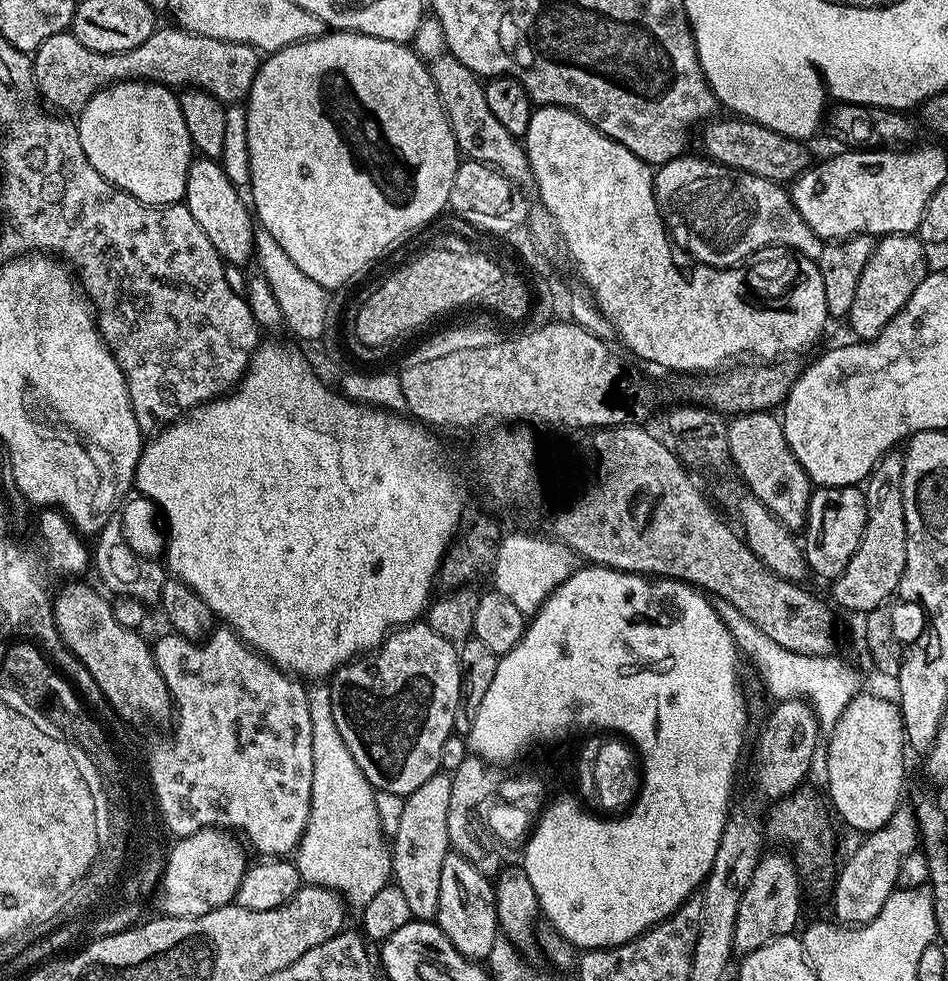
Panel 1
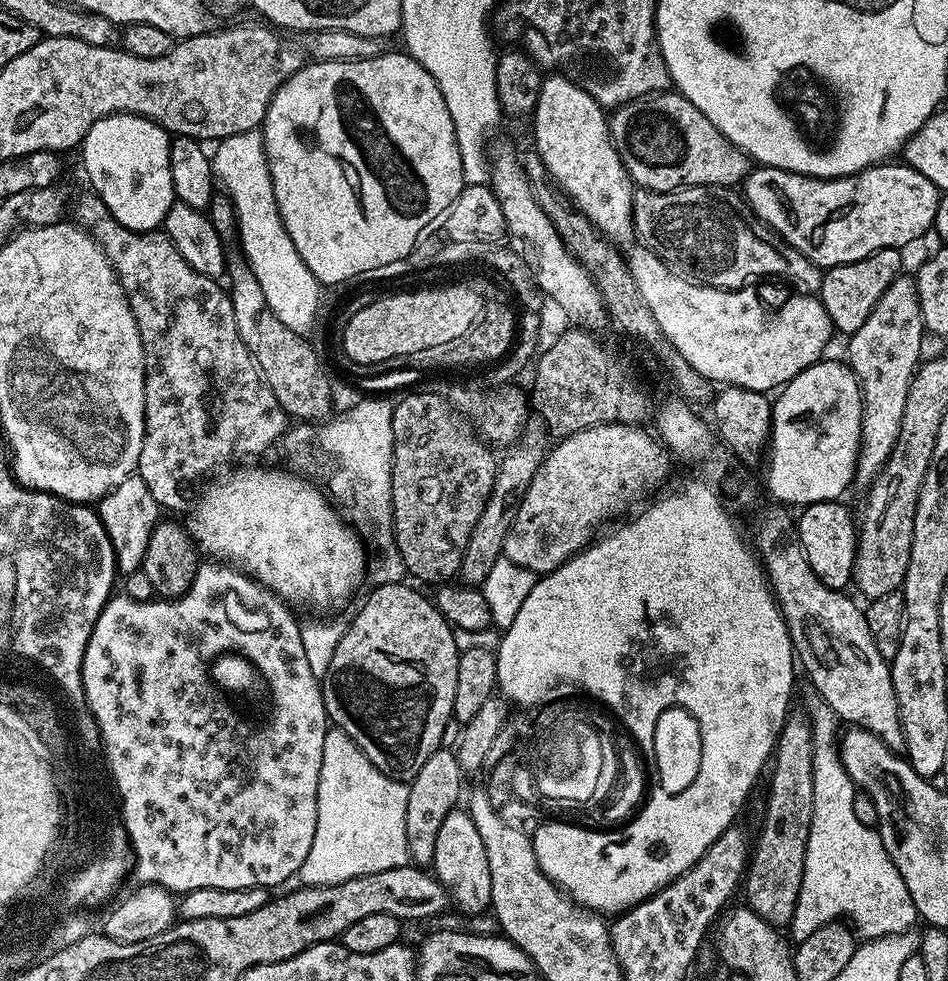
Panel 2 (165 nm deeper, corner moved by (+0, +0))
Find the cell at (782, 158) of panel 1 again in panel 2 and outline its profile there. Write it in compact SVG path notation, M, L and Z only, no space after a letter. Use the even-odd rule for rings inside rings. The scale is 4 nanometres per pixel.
M675 90L639 96L637 100L626 102L620 108L611 109L607 122L608 136L618 150L618 158L622 158L626 166L628 177L637 189L645 192L673 192L679 188L694 186L732 188L743 182L754 167L747 154L742 149L735 148L717 130L714 122L710 122L710 118L706 118L706 114L702 114L702 110L694 106L694 102L690 102Z

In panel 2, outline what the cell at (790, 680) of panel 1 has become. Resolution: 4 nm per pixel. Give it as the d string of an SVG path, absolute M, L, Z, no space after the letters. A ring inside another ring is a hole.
M816 702L810 708L810 719L814 818L810 818L802 884L790 925L791 939L805 940L814 934L814 930L843 920L865 941L909 931L912 923L918 920L914 898L910 898L910 890L906 890L898 866L890 862L890 854L886 854L886 846L882 846L879 831L858 822L858 814L854 814L858 789L840 761L837 716L830 706Z

